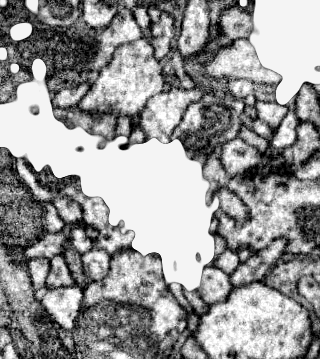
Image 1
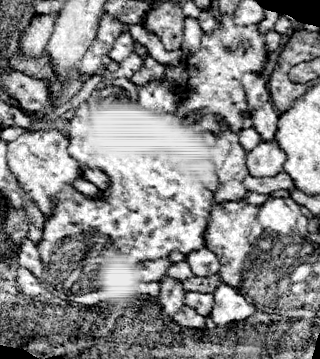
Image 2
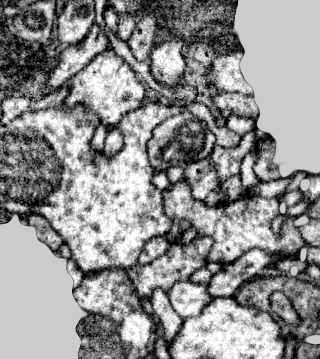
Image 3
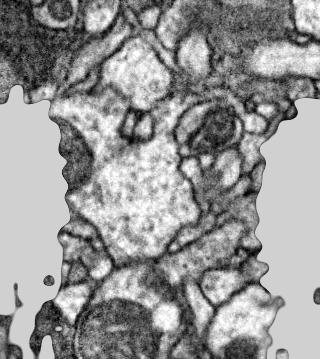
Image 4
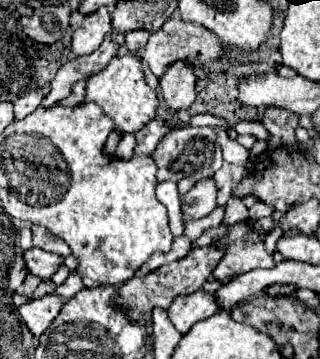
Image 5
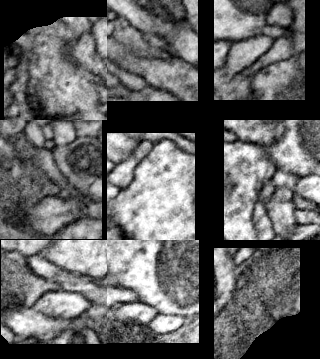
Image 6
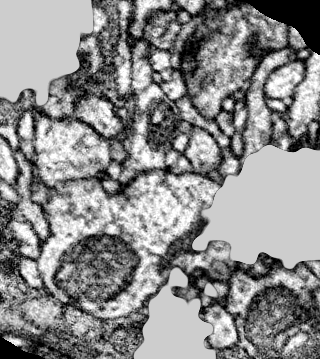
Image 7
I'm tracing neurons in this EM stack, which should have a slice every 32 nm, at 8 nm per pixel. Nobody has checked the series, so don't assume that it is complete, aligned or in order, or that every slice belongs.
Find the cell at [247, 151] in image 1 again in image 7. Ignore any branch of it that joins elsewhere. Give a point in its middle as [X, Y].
[205, 154]

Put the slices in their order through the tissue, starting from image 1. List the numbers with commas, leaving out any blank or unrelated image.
1, 2, 3, 4, 5, 6, 7

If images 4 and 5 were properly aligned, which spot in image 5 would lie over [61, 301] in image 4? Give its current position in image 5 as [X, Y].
[27, 314]

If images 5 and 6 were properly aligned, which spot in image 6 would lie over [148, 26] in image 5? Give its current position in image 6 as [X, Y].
[21, 263]

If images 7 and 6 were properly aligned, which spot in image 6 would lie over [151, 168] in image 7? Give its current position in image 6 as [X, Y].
[115, 200]

